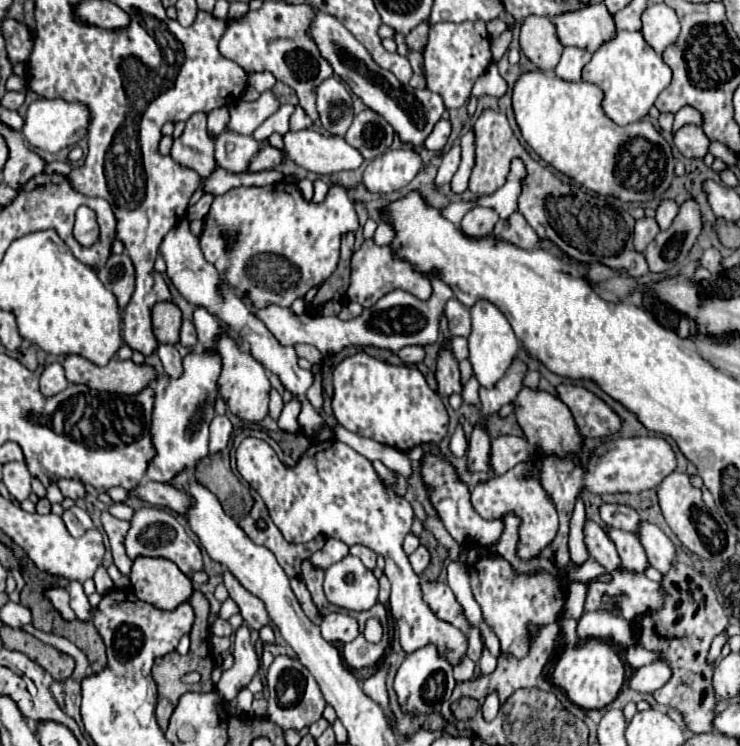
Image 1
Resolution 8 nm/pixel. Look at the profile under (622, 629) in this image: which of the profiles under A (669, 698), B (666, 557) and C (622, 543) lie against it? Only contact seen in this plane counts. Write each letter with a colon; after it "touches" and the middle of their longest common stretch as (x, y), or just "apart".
A: touches (634, 632)
B: apart
C: apart

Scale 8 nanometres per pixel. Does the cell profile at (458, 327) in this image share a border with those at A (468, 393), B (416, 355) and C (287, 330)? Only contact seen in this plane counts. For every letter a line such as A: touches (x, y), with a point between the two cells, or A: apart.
A: apart
B: apart
C: touches (445, 305)

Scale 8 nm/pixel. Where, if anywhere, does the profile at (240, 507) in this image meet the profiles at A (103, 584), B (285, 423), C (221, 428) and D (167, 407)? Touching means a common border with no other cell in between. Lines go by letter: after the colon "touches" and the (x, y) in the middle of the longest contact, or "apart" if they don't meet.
A: apart
B: apart
C: touches (216, 453)
D: touches (200, 460)

